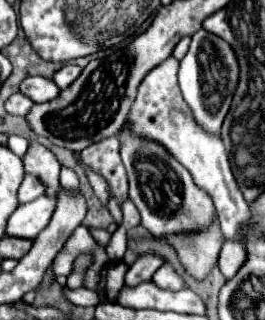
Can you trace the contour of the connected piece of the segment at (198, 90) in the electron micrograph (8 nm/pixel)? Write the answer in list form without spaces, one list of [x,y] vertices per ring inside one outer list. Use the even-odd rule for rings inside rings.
[[[200,29],[196,35],[192,35],[190,49],[180,61],[178,81],[184,101],[192,109],[194,121],[200,125],[200,129],[212,135],[220,135],[222,121],[230,109],[230,101],[238,85],[238,61],[232,47],[206,29]]]

